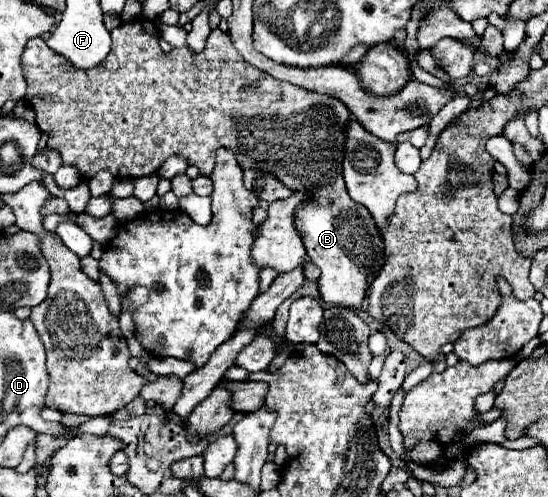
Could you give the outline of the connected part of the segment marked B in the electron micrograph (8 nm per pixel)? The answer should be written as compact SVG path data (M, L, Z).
M135 19L131 23L119 25L117 29L111 31L111 51L107 55L107 59L103 63L99 63L99 67L91 67L87 71L79 71L77 67L71 67L71 63L67 63L67 59L59 59L59 55L55 55L55 51L51 51L51 47L45 45L45 41L41 37L35 37L27 43L25 53L23 53L23 69L25 69L25 77L27 77L27 95L25 99L29 101L29 105L33 105L33 111L37 113L37 125L41 131L45 131L49 135L47 145L57 149L63 157L63 165L73 165L79 169L81 177L85 181L93 179L99 171L109 171L115 179L139 179L151 173L157 173L157 169L165 163L165 159L169 159L171 155L181 155L187 159L189 165L195 165L203 175L211 175L213 171L213 159L215 159L215 151L219 147L227 147L235 153L237 163L241 165L241 169L255 169L255 171L267 171L271 175L275 175L285 187L291 187L293 191L303 191L307 195L307 199L303 199L303 203L299 203L297 211L295 211L295 227L301 233L303 245L307 249L309 259L313 261L313 265L317 265L321 269L321 277L319 277L319 293L321 299L325 303L337 305L337 307L359 307L365 291L369 287L367 283L367 273L371 269L379 269L385 261L383 257L383 239L373 223L373 217L369 215L369 211L355 203L347 189L345 189L345 181L343 181L343 155L345 155L345 139L347 139L347 127L351 123L351 111L347 109L345 103L339 103L339 99L329 97L329 95L319 95L315 91L303 91L301 87L295 87L287 81L277 81L271 75L267 75L265 71L259 71L257 67L251 67L241 55L239 51L235 51L231 39L227 33L223 33L219 27L211 31L209 41L205 45L203 53L193 53L189 47L181 47L181 49L173 49L169 53L161 50L157 45L159 41L159 29L155 23L149 23L147 19Z

